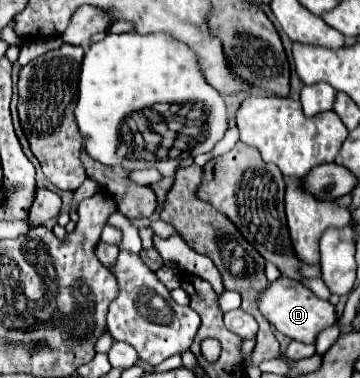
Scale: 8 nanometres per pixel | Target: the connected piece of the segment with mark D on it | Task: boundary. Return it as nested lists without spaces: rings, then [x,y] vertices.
[[[284,276],[270,282],[268,288],[258,296],[258,308],[260,308],[262,316],[278,332],[282,332],[284,336],[288,336],[292,340],[300,340],[304,344],[312,344],[320,330],[324,330],[326,326],[336,322],[336,308],[328,300],[320,300],[302,282],[284,278]]]

